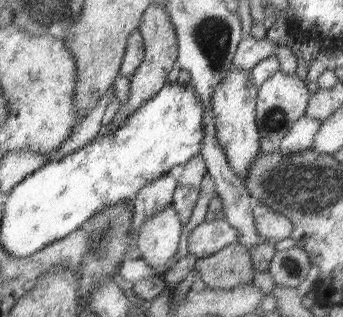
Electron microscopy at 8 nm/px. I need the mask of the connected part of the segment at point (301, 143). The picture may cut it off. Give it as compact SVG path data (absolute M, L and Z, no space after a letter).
M307 114L303 115L276 144L276 148L282 155L311 148L321 124L318 119L313 119Z

